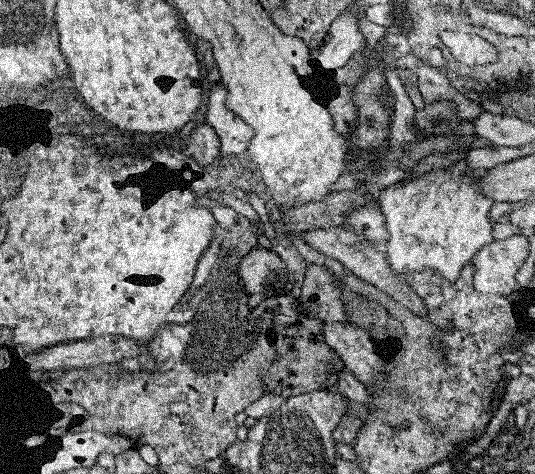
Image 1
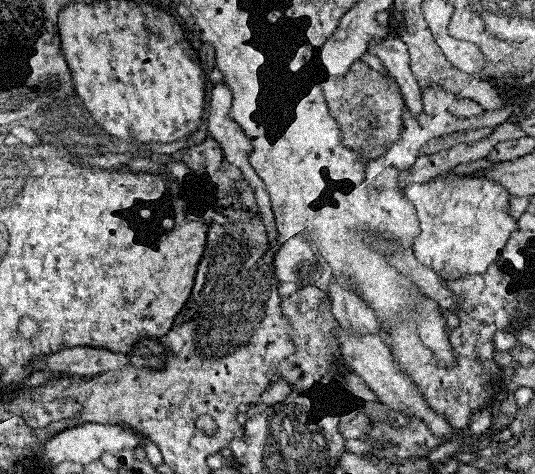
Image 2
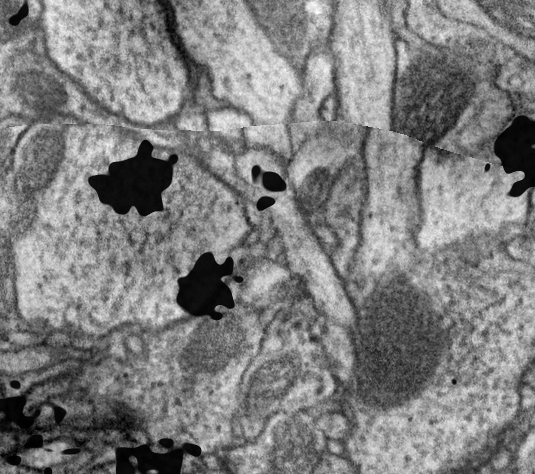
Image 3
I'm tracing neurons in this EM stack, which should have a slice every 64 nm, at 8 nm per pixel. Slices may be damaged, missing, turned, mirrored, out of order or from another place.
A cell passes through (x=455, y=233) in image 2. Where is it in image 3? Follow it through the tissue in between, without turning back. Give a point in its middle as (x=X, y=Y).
(x=473, y=180)

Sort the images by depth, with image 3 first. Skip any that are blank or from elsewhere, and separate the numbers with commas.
3, 1, 2

